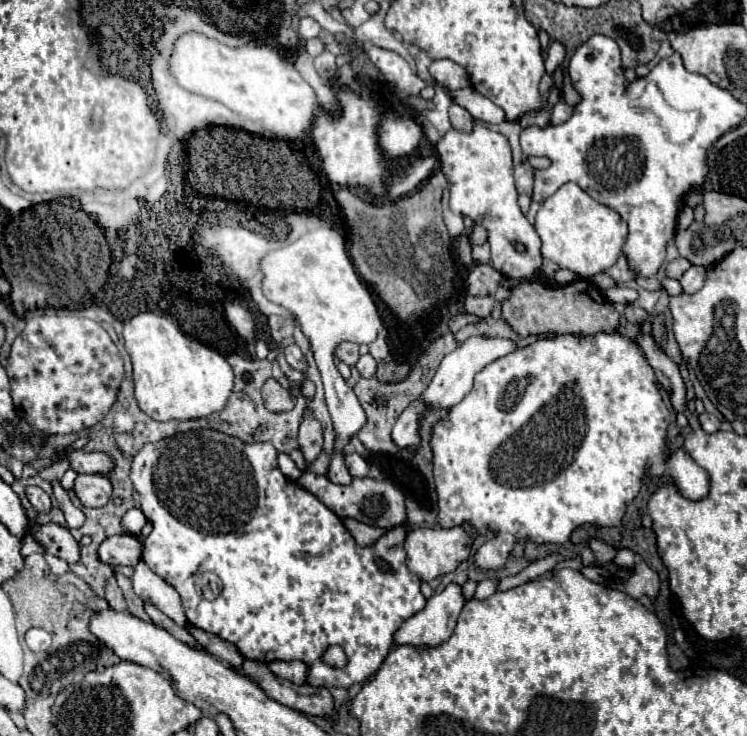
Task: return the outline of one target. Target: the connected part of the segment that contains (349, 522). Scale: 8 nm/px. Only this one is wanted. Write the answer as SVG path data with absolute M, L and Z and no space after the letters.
M346 518L344 520L344 526L348 528L348 532L354 536L354 540L360 544L360 546L372 546L380 536L384 536L386 530L382 528L376 528L376 526L368 526L368 524L362 524L354 518Z

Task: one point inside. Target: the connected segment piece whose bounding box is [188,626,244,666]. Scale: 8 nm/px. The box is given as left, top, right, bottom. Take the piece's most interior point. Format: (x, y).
(216, 646)

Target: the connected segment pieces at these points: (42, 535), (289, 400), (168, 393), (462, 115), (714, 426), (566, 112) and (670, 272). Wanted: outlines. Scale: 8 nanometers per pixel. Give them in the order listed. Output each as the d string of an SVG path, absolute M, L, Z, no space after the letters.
M36 524L32 528L32 536L46 554L54 554L68 564L76 564L80 560L80 544L74 540L68 528L58 524Z
M270 378L264 384L262 398L264 398L264 406L270 412L288 412L288 410L294 408L294 398L292 398L290 390L282 388L274 378Z
M142 312L124 322L124 348L134 368L138 406L154 420L192 420L222 410L232 392L234 374L222 354L186 336L173 316Z
M456 104L450 106L450 122L452 122L454 130L460 130L460 132L466 132L466 134L470 134L472 126L474 126L472 116L464 108L460 108Z
M702 413L698 416L698 420L702 426L702 429L708 434L717 432L720 429L721 421L710 413Z
M560 94L558 102L552 106L550 124L552 124L552 126L556 126L556 124L562 124L562 122L566 122L570 116L572 116L572 106L570 106L568 102L564 102L564 98L562 98Z
M676 258L676 260L672 260L672 262L666 264L666 276L678 280L690 266L692 266L692 264L690 264L686 258Z

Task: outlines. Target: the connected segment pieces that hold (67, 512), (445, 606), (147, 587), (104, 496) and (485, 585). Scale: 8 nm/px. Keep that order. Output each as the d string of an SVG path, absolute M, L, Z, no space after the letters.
M52 482L52 486L54 486L54 496L56 496L58 504L60 504L60 510L64 512L64 518L68 520L68 528L80 528L84 524L84 520L86 520L82 510L72 504L66 490L62 490L60 482Z
M448 584L442 592L432 594L424 610L402 624L402 628L396 632L396 644L438 646L440 642L446 642L464 604L466 598L462 586Z
M142 558L134 568L132 582L134 582L134 592L142 598L144 604L156 606L160 612L164 612L182 628L190 626L180 604L180 594L176 594L172 586L168 586L158 574L154 574Z
M80 474L74 484L74 492L88 508L106 506L112 496L112 484L102 474Z
M482 580L482 582L478 584L478 588L476 588L474 598L476 598L476 600L484 600L484 598L492 596L496 590L498 590L498 580Z

